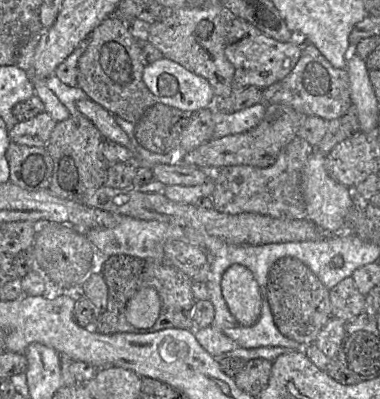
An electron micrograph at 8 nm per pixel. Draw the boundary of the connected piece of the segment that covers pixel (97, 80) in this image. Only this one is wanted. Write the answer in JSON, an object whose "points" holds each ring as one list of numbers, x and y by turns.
{"points":[[116,16,103,20,88,38,89,44,77,64,77,86,90,100,135,125,144,112,158,102,142,78,148,65,142,44,130,34,126,23]]}

